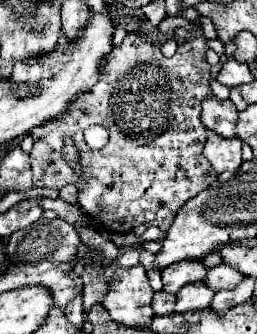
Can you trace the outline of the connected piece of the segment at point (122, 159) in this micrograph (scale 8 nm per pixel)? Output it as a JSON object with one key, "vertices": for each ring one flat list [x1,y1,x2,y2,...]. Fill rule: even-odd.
{"vertices":[[194,25,192,35,194,39,180,45,176,55,170,59,162,55,158,43,150,43,138,33,126,35,126,39,118,47,106,53,98,83,88,93,78,95,70,103,70,109,66,109,66,117,58,117,58,121,46,121,46,125,38,125,30,131,30,135,34,137,34,149,30,153,34,187,62,189,70,183,76,183,80,189,78,205,82,207,82,211,94,217,98,225,112,233,130,233,136,225,156,225,166,233,178,209,218,177,210,161,206,161,206,157,202,155,208,129,200,121,200,105,204,97,212,95,208,85,210,65,204,57,208,45,200,25],[90,125,104,125,110,133,108,145,100,151,92,151,82,141,82,133],[64,133,72,135,74,143,80,149,84,167,84,175,80,179,62,159]]}

